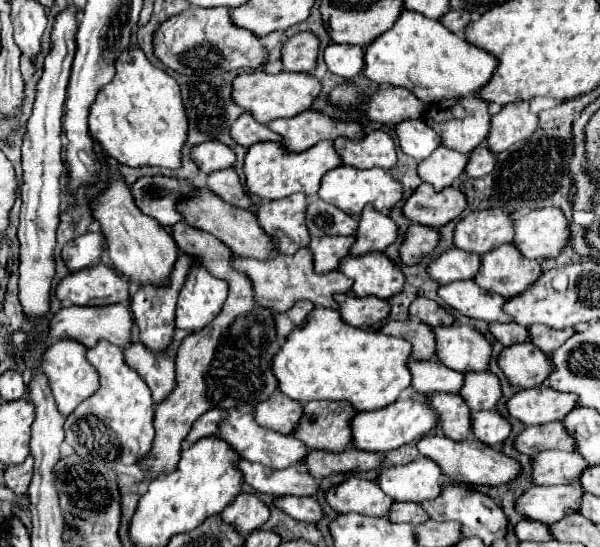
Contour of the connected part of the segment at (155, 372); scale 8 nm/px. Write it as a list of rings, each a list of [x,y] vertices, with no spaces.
[[[131,343],[127,349],[123,349],[125,363],[143,377],[143,381],[149,385],[155,403],[159,403],[167,393],[173,389],[175,381],[175,369],[173,369],[173,355],[167,351],[149,351],[143,343]]]

